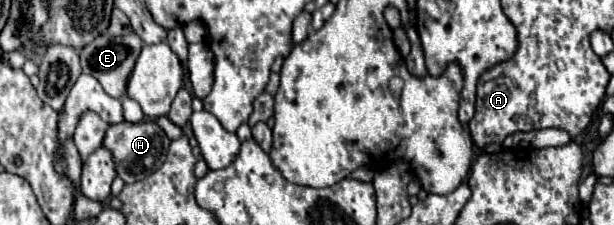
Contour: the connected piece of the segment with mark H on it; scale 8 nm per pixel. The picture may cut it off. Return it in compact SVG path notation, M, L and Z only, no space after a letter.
M142 120L138 124L120 122L120 124L112 124L108 128L102 146L106 146L114 154L118 176L130 184L130 182L138 182L142 178L146 178L148 174L156 172L164 164L166 152L170 146L170 138L152 120Z

